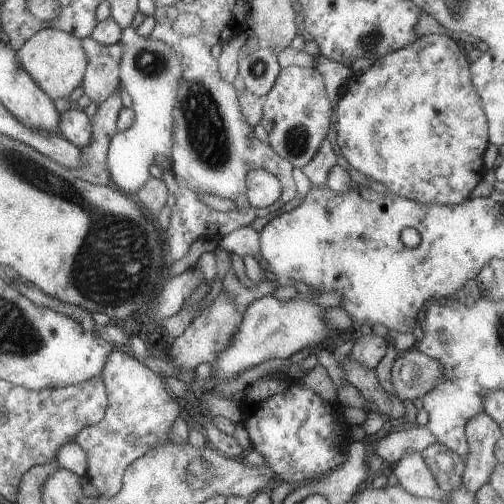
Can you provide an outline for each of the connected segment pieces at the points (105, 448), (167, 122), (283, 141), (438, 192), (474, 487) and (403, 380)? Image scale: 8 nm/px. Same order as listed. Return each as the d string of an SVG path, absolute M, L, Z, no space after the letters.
M113 350L110 353L100 378L107 388L109 400L104 418L98 424L83 428L75 436L74 442L87 452L88 480L98 488L102 496L113 497L120 492L125 468L132 461L149 453L149 450L157 449L157 446L165 445L170 441L169 430L177 418L181 416L181 410L178 402L174 399L174 395L168 390L164 378L125 352Z
M134 28L121 29L120 43L124 45L119 64L121 88L131 97L135 119L133 125L118 131L107 150L107 169L116 188L135 198L137 192L152 178L150 166L156 156L170 157L173 147L174 107L183 64L179 54L164 41L146 39Z
M281 68L274 86L264 95L262 103L263 115L260 123L268 133L269 145L281 157L290 161L294 168L306 166L331 128L332 106L326 94L322 74L316 68Z
M422 35L411 45L405 46L397 51L392 51L387 55L382 55L375 60L365 73L360 76L352 76L340 89L339 102L336 106L336 127L337 142L340 152L354 170L362 172L372 180L382 182L390 193L413 200L414 202L426 204L439 204L442 206L452 206L462 204L470 196L470 192L480 184L483 179L486 166L483 159L484 153L489 145L489 126L485 115L482 99L471 81L470 61L463 53L458 42L453 41L449 35Z
M484 411L473 416L465 426L469 451L465 458L462 487L475 493L489 482L497 465L495 446L501 436L501 428Z
M416 348L399 352L392 368L392 384L398 397L403 402L409 398L416 400L422 398L426 393L437 387L443 379L443 366L439 360L429 357Z

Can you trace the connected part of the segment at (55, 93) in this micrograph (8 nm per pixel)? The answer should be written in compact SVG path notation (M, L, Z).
M60 29L39 30L17 50L17 55L33 81L53 100L68 99L70 93L81 86L87 69L87 54L83 49L82 39Z

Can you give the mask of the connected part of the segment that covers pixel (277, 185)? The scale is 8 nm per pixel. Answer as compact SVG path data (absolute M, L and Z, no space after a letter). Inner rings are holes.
M252 169L246 173L245 187L249 203L259 209L274 204L283 194L283 184L280 180L275 174L264 169Z

